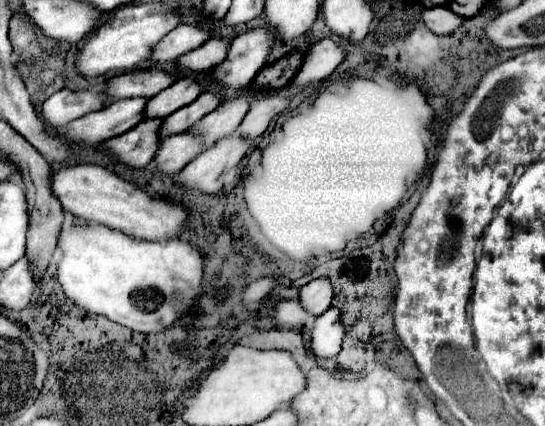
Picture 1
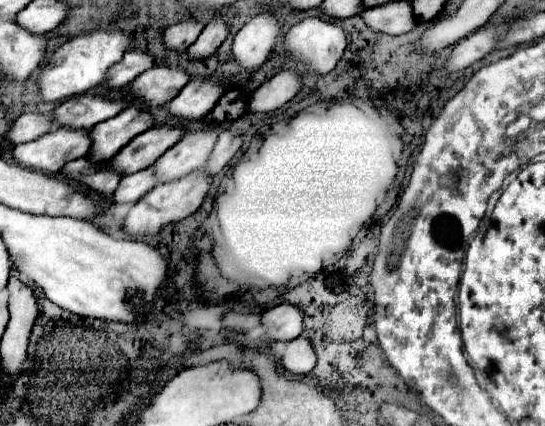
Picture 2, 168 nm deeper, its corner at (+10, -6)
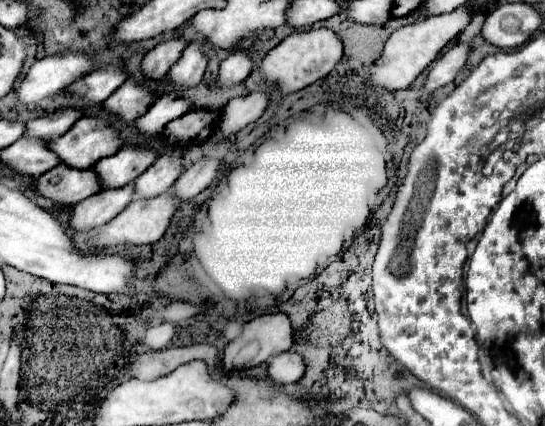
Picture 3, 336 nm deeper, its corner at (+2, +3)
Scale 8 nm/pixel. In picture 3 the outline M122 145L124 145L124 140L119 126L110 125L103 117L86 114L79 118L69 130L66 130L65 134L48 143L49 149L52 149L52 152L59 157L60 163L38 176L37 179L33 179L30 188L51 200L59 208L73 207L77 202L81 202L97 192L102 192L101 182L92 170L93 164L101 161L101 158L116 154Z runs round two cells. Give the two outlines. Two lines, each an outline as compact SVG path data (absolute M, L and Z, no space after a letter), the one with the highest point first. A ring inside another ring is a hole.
M87 114L79 118L75 125L65 131L65 134L48 143L49 149L57 154L60 163L77 170L92 169L93 164L101 161L101 158L116 154L122 145L124 145L124 140L119 126L110 125L103 117L93 117Z
M59 163L33 179L30 188L60 207L73 207L77 202L102 192L102 185L92 169L77 170Z

